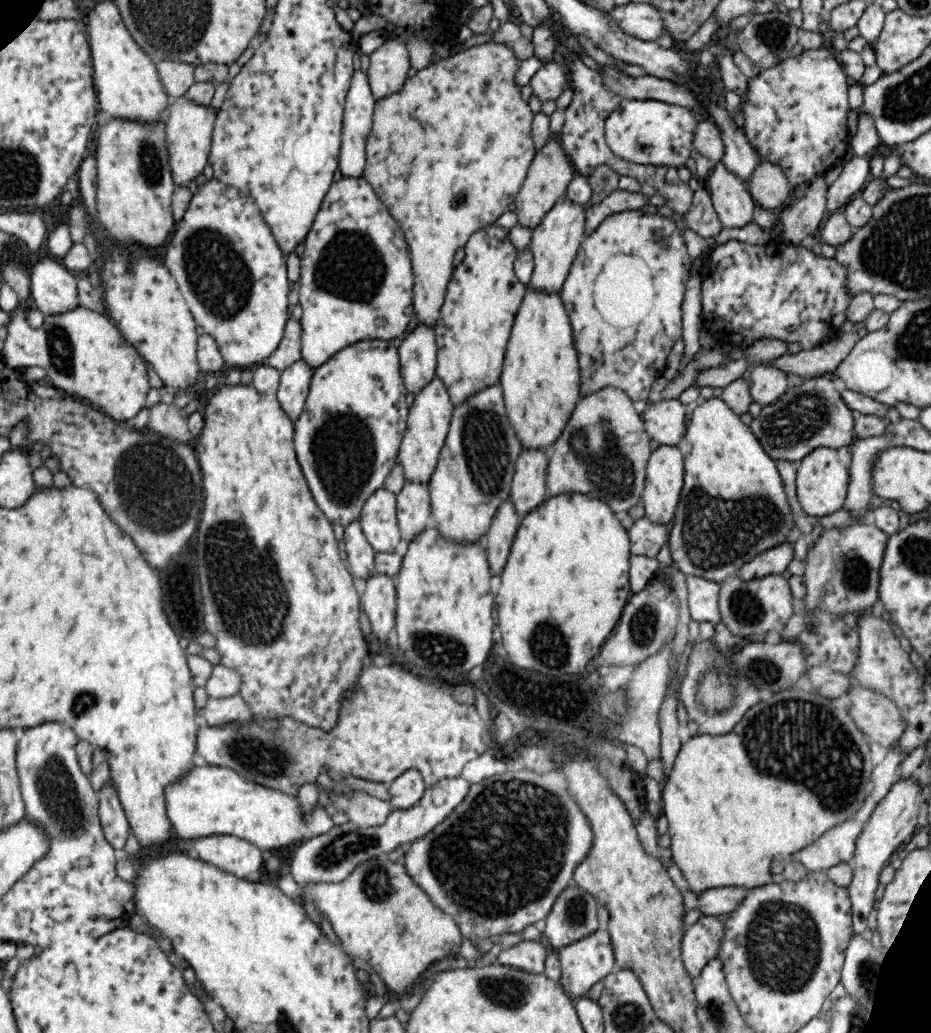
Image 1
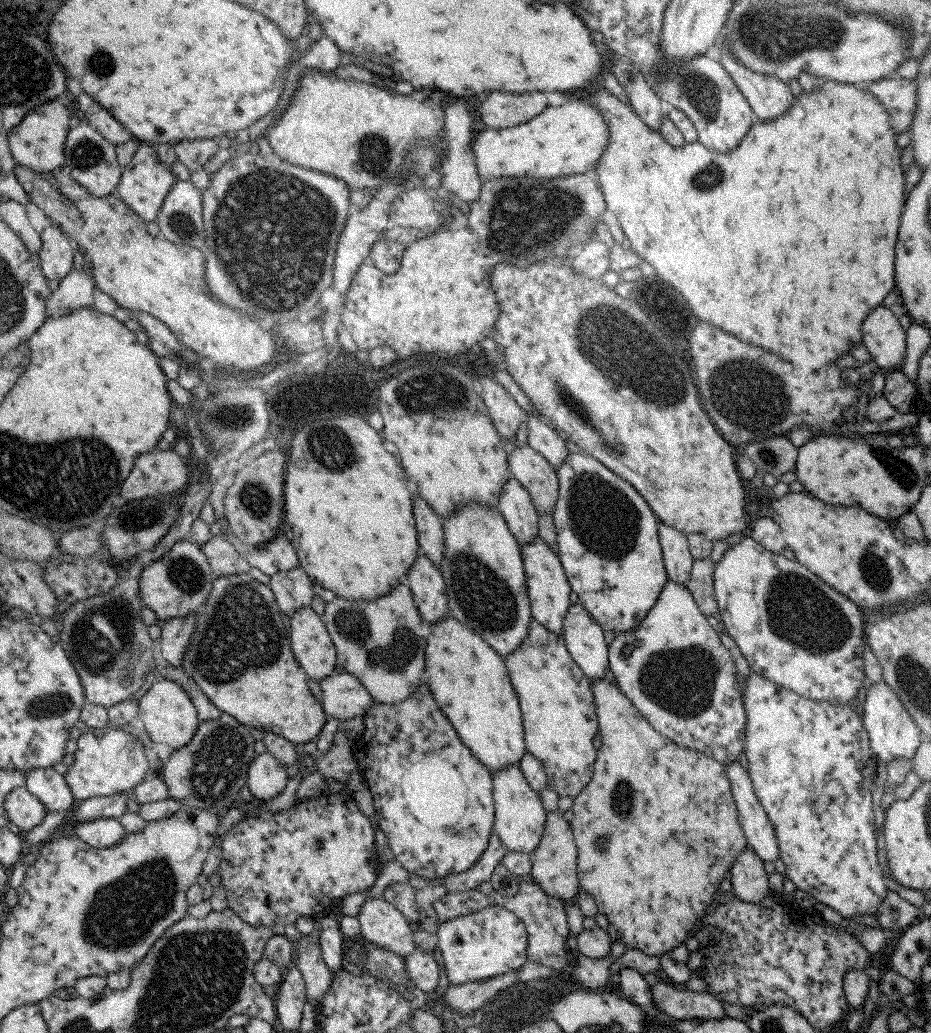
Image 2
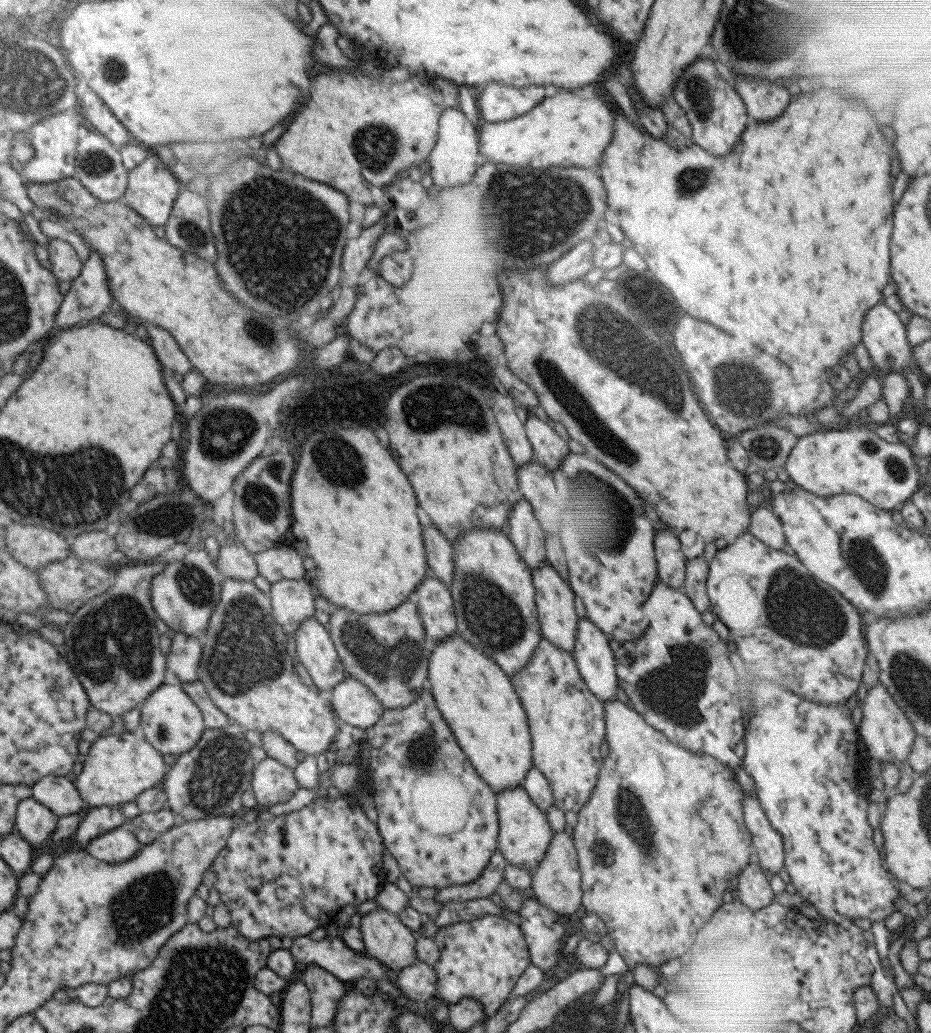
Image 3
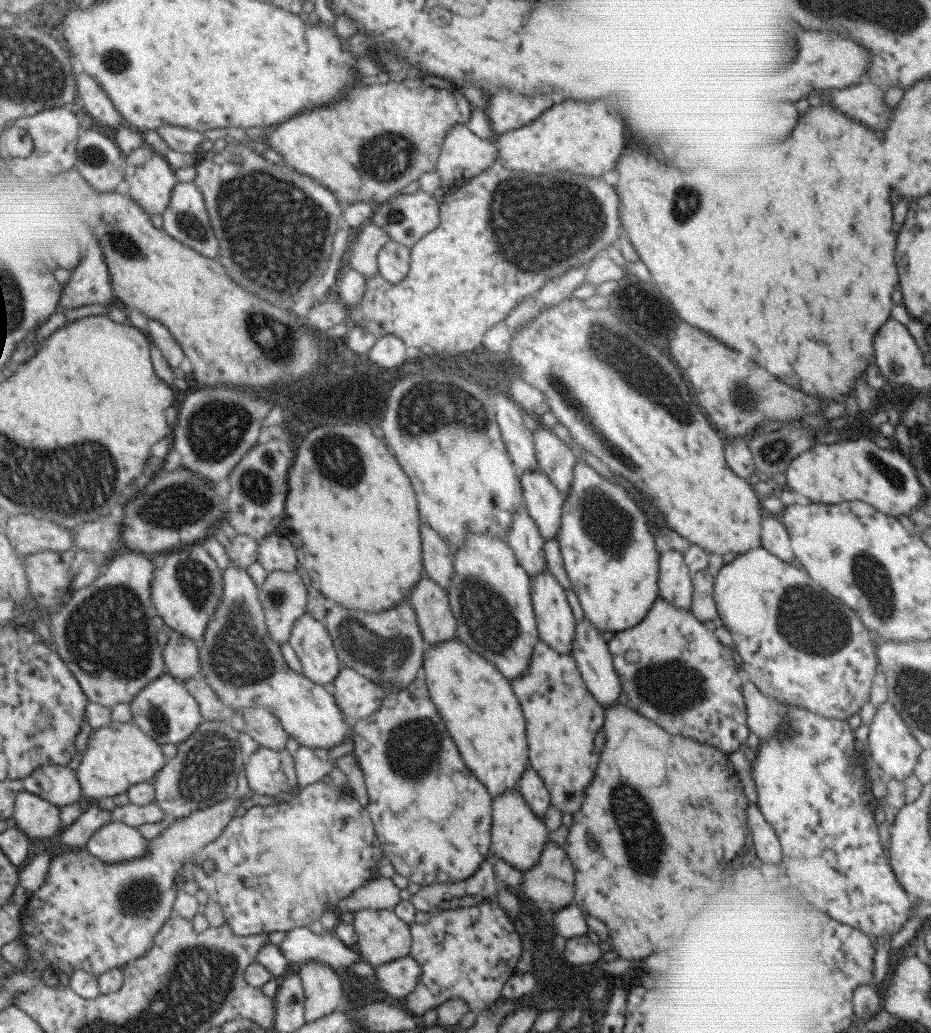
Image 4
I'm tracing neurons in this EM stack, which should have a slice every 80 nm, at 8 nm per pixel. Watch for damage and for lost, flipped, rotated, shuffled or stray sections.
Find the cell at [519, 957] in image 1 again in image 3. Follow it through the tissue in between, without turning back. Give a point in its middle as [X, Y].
[197, 156]

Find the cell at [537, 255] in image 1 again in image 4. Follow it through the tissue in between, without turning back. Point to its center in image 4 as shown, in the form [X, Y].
[518, 835]

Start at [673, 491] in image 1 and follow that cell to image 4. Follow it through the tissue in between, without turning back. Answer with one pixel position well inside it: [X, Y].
[311, 640]

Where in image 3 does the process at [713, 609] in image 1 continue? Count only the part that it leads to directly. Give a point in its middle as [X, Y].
[237, 562]

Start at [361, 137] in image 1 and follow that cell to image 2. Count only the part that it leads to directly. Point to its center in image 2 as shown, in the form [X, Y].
[759, 836]

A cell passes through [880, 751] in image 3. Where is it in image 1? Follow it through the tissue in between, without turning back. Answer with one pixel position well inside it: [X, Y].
[189, 125]

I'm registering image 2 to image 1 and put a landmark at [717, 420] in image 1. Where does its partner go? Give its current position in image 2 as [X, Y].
[292, 722]

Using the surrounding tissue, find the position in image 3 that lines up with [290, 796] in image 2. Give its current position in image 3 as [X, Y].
[295, 804]

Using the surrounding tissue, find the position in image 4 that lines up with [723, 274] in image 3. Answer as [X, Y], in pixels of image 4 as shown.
[728, 282]

